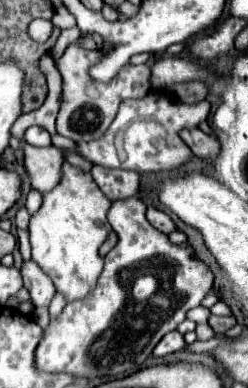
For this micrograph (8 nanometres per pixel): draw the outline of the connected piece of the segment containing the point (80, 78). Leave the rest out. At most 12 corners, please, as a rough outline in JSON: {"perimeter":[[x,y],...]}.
{"perimeter":[[72,42],[64,80],[58,134],[98,140],[120,100],[150,92],[150,68],[126,64],[110,82],[88,70],[100,50]]}

